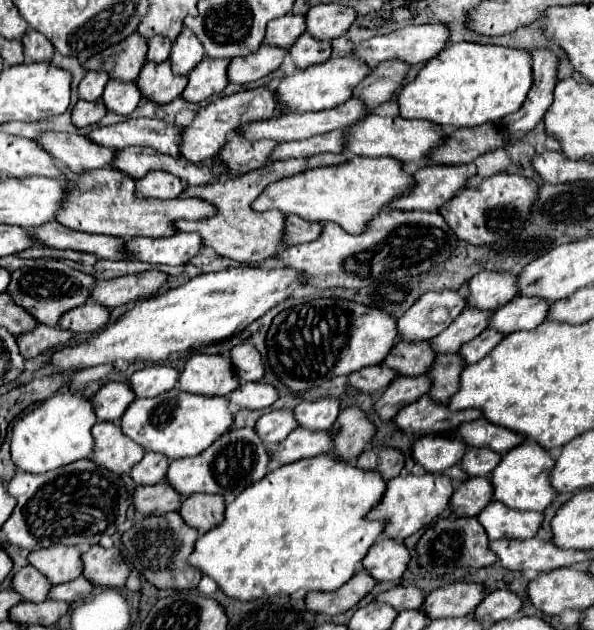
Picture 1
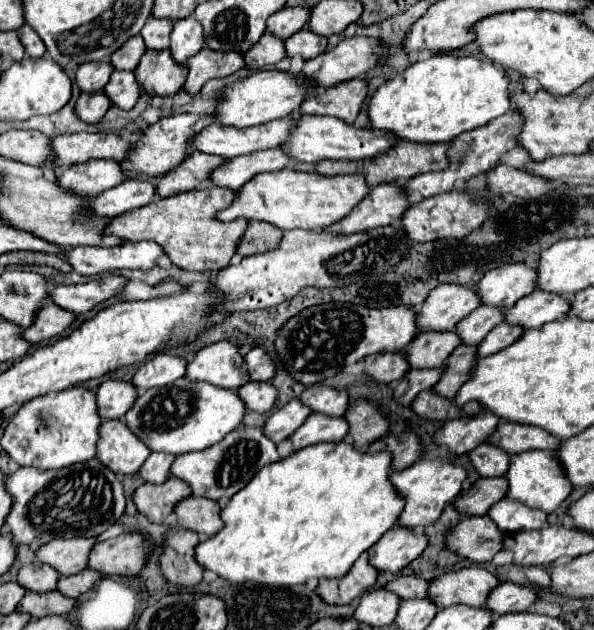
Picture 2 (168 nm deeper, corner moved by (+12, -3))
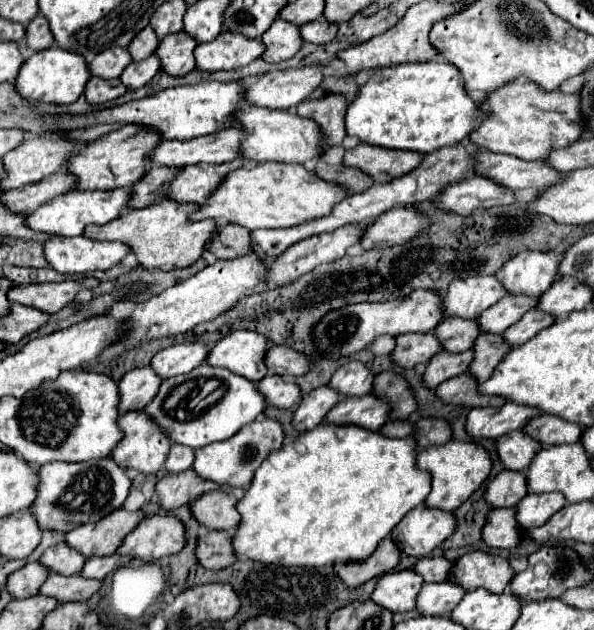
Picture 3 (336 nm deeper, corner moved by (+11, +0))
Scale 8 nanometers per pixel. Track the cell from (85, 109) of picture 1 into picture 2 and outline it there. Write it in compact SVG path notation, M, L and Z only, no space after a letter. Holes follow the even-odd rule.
M102 90L94 92L94 94L82 92L76 102L76 114L88 124L96 124L102 120L102 116L106 114L106 110L110 106L112 106L112 102L108 100L108 96Z

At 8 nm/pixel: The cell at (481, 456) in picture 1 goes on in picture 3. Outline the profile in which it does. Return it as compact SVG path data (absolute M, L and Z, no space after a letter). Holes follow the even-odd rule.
M511 431L495 441L495 449L505 469L523 471L525 465L529 465L529 461L533 459L533 453L541 449L541 445L537 445L537 441L533 441L531 437L525 437L525 433L521 431Z

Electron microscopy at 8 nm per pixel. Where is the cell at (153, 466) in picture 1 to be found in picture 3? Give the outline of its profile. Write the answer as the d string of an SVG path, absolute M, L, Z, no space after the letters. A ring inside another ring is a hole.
M171 445L169 455L165 459L165 471L167 473L181 473L191 469L193 465L193 449L185 447L185 445Z

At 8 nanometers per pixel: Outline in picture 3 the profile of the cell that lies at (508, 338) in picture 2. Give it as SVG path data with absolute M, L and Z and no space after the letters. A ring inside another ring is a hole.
M531 309L517 323L513 323L509 329L503 331L503 339L507 341L509 347L519 347L519 345L527 343L531 337L535 337L535 333L549 327L551 323L553 323L553 317L549 317L547 313L541 313L537 309Z

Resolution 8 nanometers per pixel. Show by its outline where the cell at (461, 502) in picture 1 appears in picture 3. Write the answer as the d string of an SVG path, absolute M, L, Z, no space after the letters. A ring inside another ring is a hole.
M501 471L487 483L483 499L491 507L513 507L525 495L525 475L519 471Z

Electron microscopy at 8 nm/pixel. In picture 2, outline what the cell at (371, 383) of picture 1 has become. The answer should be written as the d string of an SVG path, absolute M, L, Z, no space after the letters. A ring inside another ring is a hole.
M382 352L376 356L366 358L366 374L374 376L376 382L396 382L404 378L404 374L410 370L410 364L406 360L406 352Z

